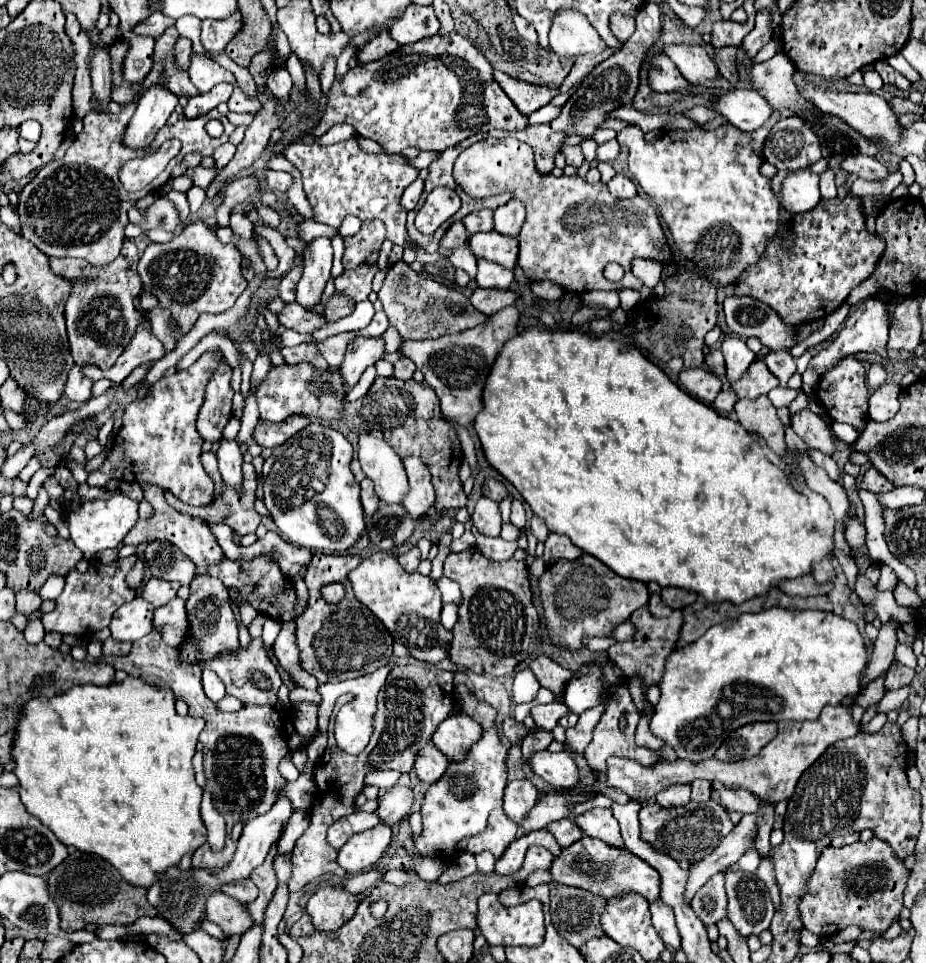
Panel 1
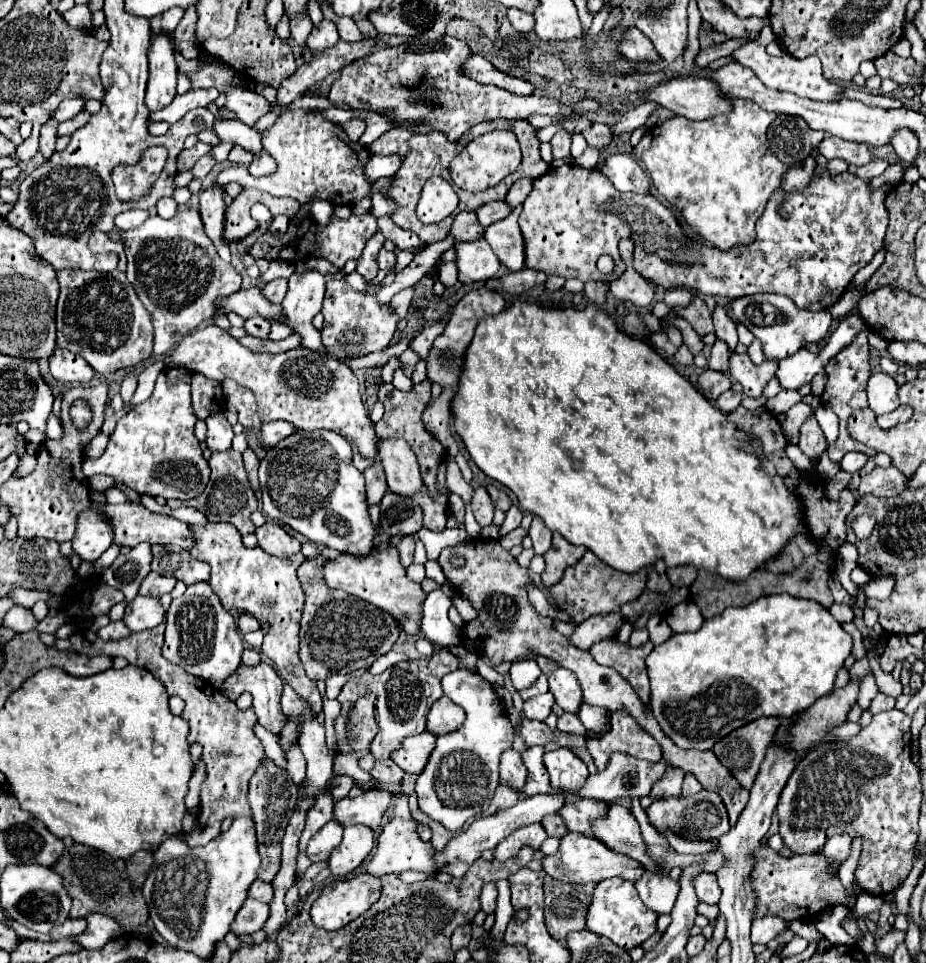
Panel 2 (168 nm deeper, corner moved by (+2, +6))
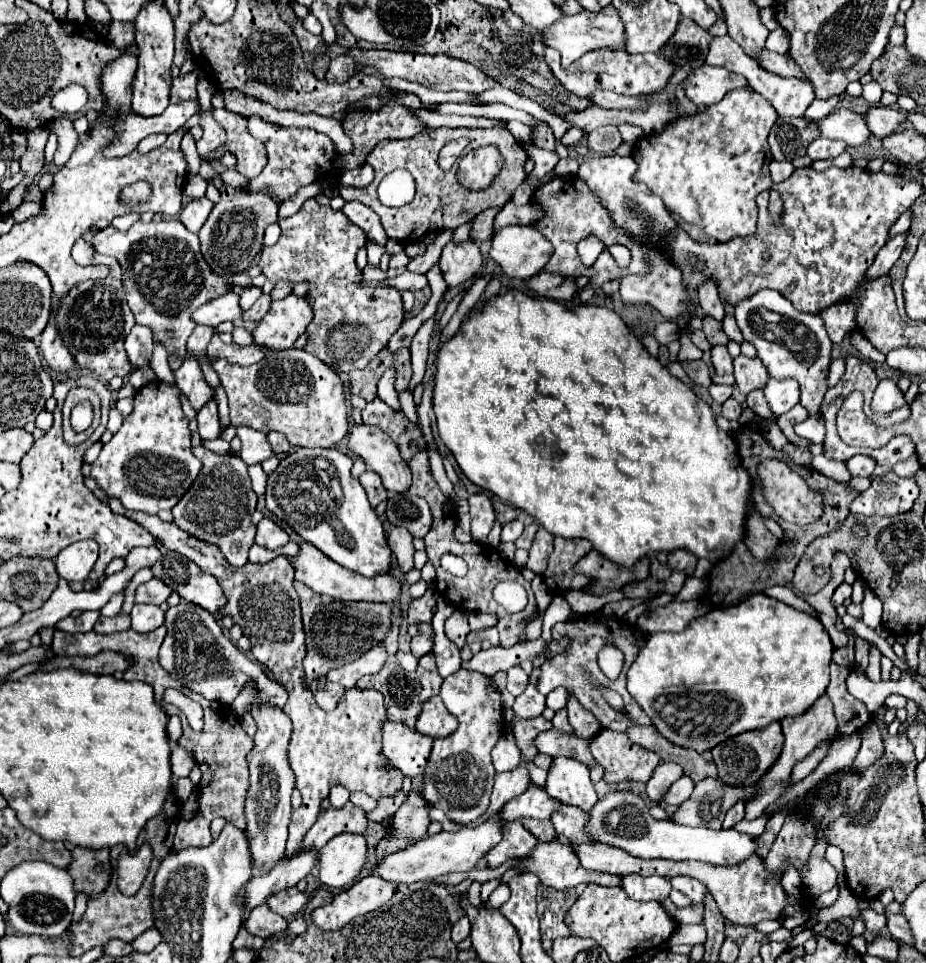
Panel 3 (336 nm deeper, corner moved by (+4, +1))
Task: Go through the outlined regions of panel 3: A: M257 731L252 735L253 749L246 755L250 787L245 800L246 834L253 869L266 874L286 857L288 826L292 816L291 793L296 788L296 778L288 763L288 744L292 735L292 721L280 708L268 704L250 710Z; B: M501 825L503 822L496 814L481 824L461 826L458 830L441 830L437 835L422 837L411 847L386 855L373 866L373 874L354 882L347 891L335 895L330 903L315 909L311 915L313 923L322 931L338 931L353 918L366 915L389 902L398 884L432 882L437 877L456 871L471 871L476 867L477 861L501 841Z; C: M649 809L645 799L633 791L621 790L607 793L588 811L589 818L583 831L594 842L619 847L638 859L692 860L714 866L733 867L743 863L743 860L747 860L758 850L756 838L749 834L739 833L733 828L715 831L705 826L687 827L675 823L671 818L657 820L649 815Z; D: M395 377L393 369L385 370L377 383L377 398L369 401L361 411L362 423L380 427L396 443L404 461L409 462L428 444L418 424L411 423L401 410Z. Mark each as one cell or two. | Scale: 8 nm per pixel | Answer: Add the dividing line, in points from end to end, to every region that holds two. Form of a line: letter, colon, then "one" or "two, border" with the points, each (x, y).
A: one
B: two, border (372, 874), (385, 879), (397, 884)
C: one
D: two, border (377, 398), (386, 402), (396, 411), (400, 410)

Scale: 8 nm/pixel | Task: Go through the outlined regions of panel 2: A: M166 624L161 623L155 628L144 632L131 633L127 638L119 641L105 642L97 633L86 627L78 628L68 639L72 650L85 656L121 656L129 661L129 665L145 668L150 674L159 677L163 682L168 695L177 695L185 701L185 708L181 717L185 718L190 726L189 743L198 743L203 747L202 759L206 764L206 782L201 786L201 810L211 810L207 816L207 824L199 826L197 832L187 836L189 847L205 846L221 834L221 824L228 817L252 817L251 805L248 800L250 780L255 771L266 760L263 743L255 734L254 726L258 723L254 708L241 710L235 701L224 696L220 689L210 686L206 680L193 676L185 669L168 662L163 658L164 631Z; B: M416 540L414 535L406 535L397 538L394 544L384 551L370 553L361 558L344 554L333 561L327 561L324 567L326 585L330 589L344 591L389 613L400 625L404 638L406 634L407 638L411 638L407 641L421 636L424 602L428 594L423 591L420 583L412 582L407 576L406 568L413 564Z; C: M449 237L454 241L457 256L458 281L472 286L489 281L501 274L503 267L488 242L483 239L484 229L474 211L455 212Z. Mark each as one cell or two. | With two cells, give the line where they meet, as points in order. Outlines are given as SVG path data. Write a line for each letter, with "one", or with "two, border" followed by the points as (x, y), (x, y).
A: one
B: two, border (394, 543), (399, 561), (405, 568)
C: two, border (482, 237), (473, 241), (457, 241), (454, 243)

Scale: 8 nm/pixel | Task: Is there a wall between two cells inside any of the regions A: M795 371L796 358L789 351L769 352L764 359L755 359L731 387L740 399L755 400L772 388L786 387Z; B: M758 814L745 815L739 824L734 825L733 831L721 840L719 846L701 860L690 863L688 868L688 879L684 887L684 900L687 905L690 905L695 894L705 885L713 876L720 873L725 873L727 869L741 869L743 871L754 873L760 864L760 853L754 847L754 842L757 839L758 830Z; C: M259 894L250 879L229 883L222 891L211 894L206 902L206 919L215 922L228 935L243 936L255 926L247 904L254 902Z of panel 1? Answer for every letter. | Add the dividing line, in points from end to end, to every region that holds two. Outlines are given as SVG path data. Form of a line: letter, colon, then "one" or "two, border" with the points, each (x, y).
A: two, border (764, 359), (766, 367), (775, 376), (780, 385)
B: two, border (753, 846), (740, 857), (730, 868)
C: two, border (222, 890), (224, 893), (246, 904)

